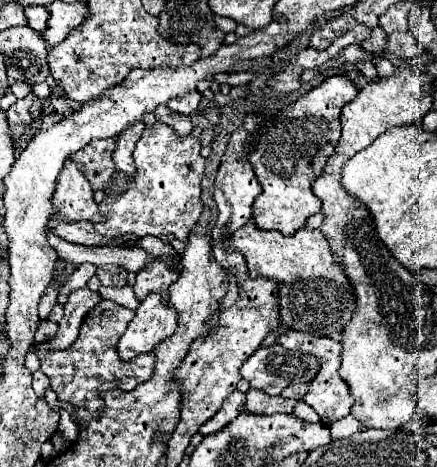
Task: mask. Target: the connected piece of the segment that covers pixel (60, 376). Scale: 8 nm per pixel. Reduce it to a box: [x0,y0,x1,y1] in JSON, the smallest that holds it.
[36,300,154,410]

